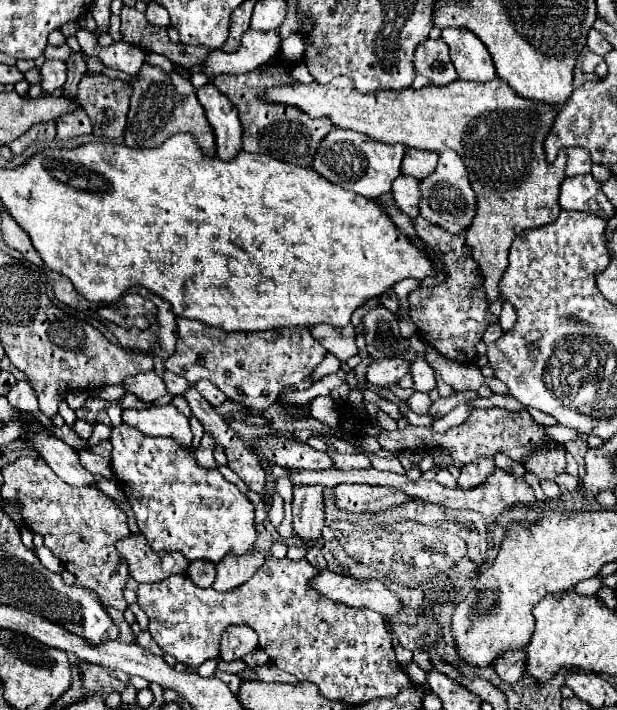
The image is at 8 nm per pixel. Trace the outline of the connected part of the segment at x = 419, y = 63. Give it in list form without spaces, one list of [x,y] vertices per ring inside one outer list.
[[[427,39],[415,51],[415,71],[425,75],[431,85],[449,85],[457,79],[449,57],[449,47],[443,39]]]

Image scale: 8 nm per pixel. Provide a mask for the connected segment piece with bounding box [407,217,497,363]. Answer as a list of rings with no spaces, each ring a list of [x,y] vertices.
[[[417,217],[413,221],[419,237],[435,251],[435,255],[439,257],[439,261],[443,261],[443,265],[449,269],[447,279],[443,281],[443,287],[423,287],[423,289],[415,289],[413,293],[409,293],[409,315],[413,319],[413,323],[417,325],[419,333],[425,337],[425,341],[435,347],[441,355],[445,355],[451,361],[457,363],[473,363],[477,357],[477,349],[475,345],[481,341],[483,331],[491,325],[497,323],[497,317],[487,313],[487,299],[483,297],[483,285],[481,285],[481,275],[479,275],[479,267],[477,263],[471,259],[471,251],[465,247],[465,235],[451,235],[447,231],[443,231],[441,227],[429,225],[425,219]]]

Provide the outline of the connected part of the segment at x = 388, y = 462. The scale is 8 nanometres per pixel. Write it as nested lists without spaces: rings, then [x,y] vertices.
[[[368,454],[367,457],[370,459],[372,467],[379,471],[390,471],[397,474],[405,473],[405,470],[398,459],[394,457],[380,458],[374,454]]]

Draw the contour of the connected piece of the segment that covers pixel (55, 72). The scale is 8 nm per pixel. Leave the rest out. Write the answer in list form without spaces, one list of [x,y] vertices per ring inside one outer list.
[[[47,59],[47,61],[43,63],[43,67],[39,69],[43,91],[53,93],[55,89],[63,87],[63,83],[65,83],[65,71],[67,71],[67,67],[65,67],[63,61],[59,61],[59,59],[51,59],[51,61],[49,61],[49,59]]]

